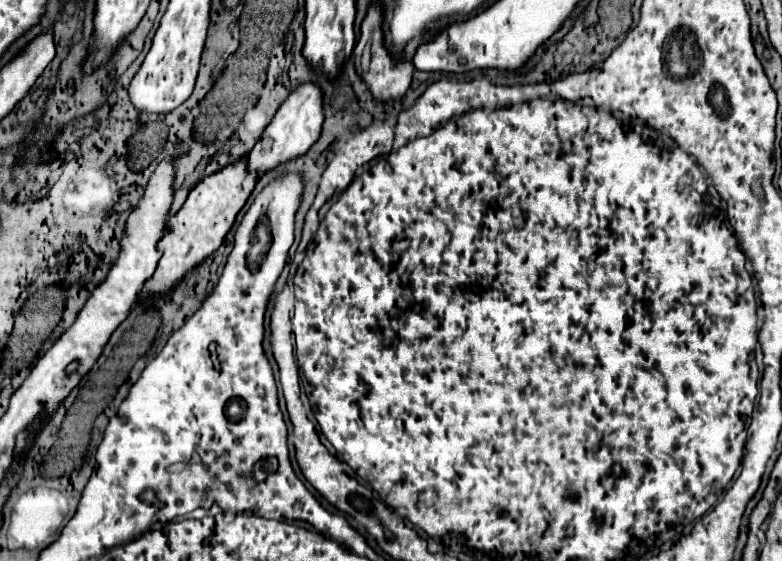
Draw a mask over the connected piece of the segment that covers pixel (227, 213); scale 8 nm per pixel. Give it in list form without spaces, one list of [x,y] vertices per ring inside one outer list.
[[[242,156],[240,160],[202,178],[192,188],[182,210],[170,218],[170,230],[166,232],[164,240],[158,242],[162,258],[158,262],[154,276],[144,284],[142,298],[154,292],[166,292],[166,288],[170,288],[172,282],[178,282],[186,272],[190,272],[196,264],[200,264],[204,258],[218,250],[218,246],[224,242],[224,236],[232,228],[236,214],[254,190],[258,176],[258,172],[248,170],[248,156]]]

